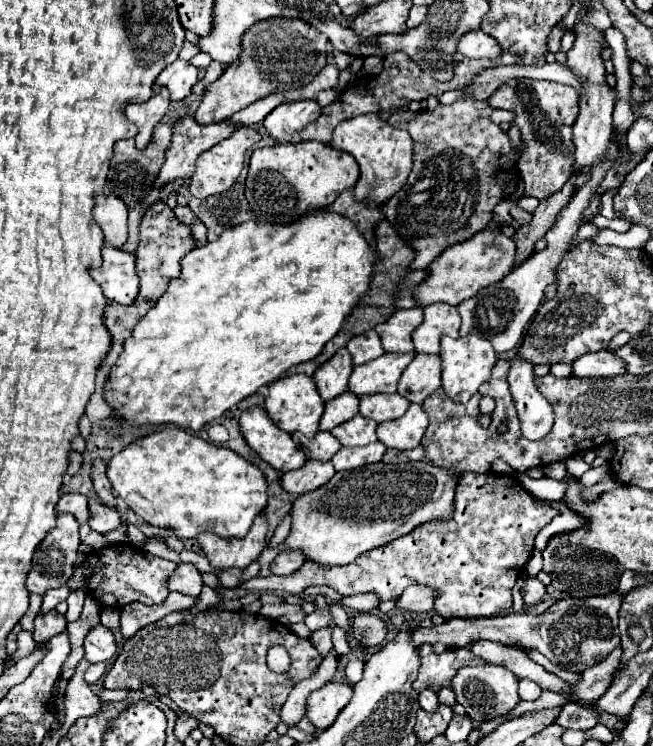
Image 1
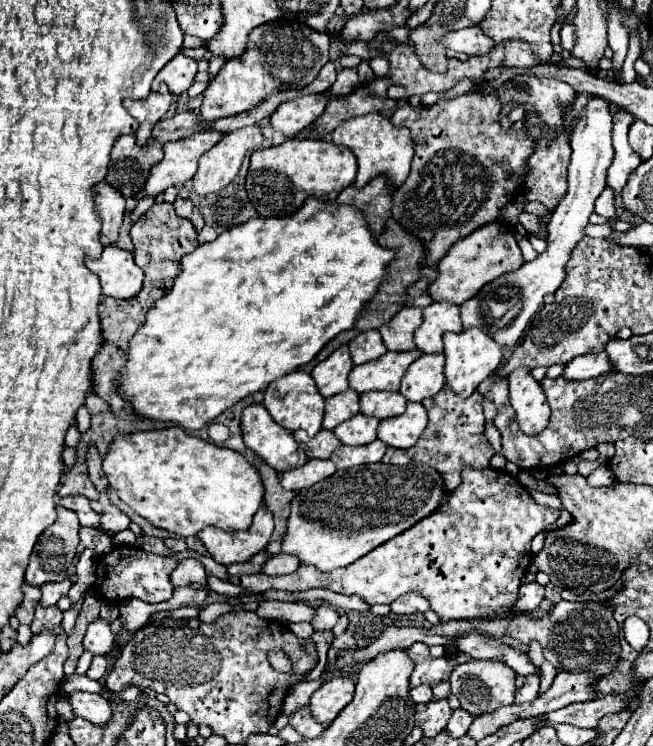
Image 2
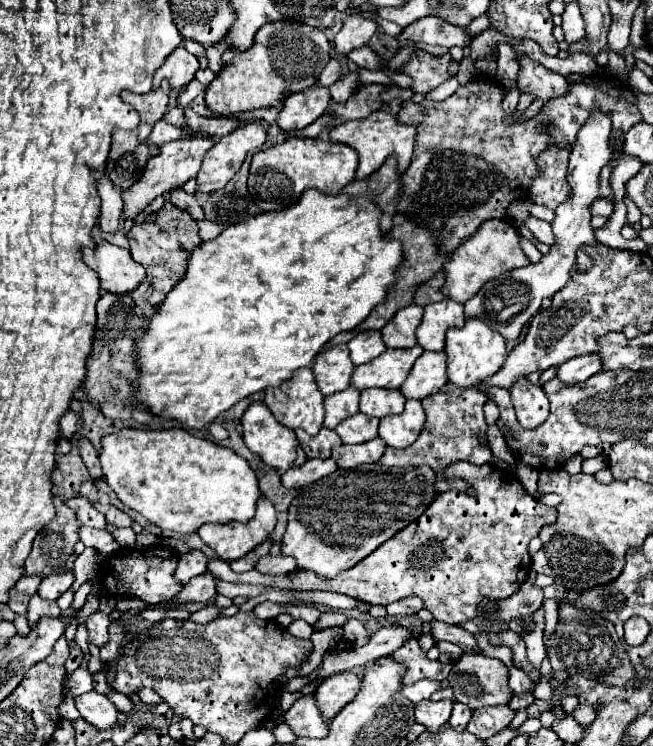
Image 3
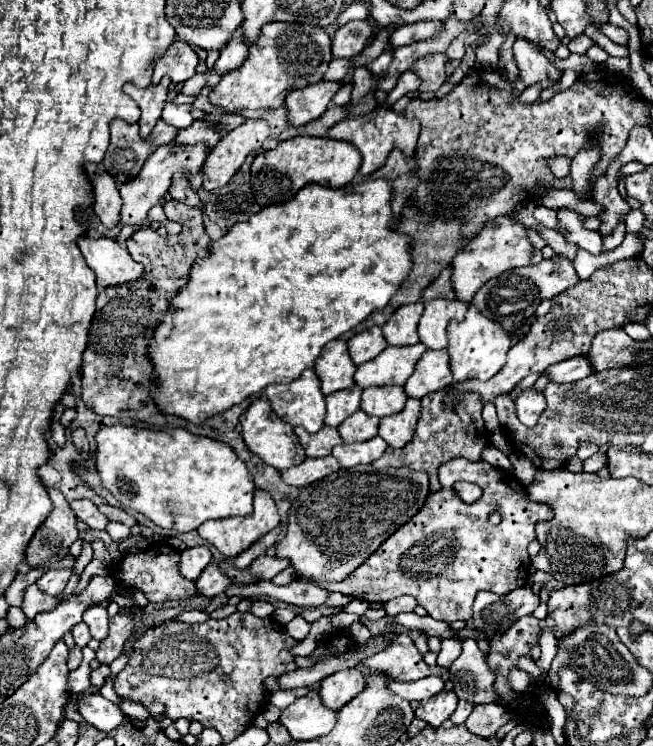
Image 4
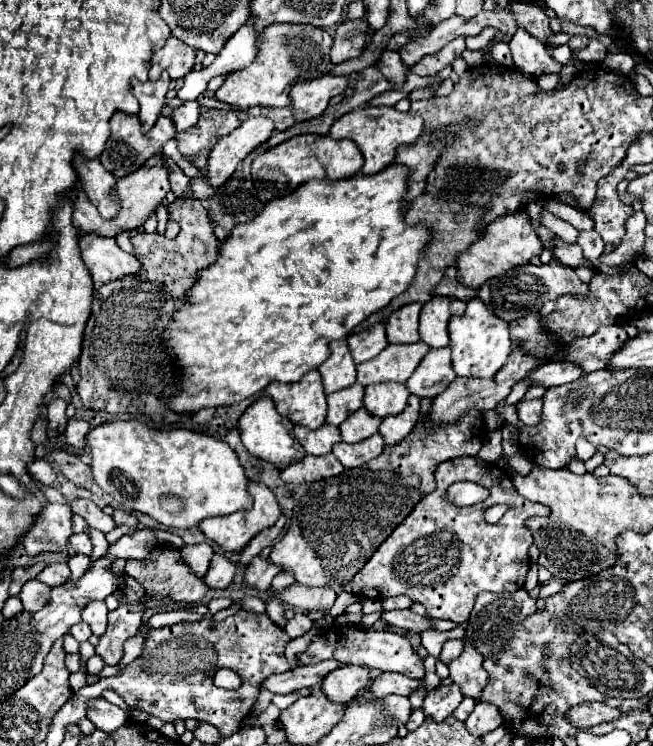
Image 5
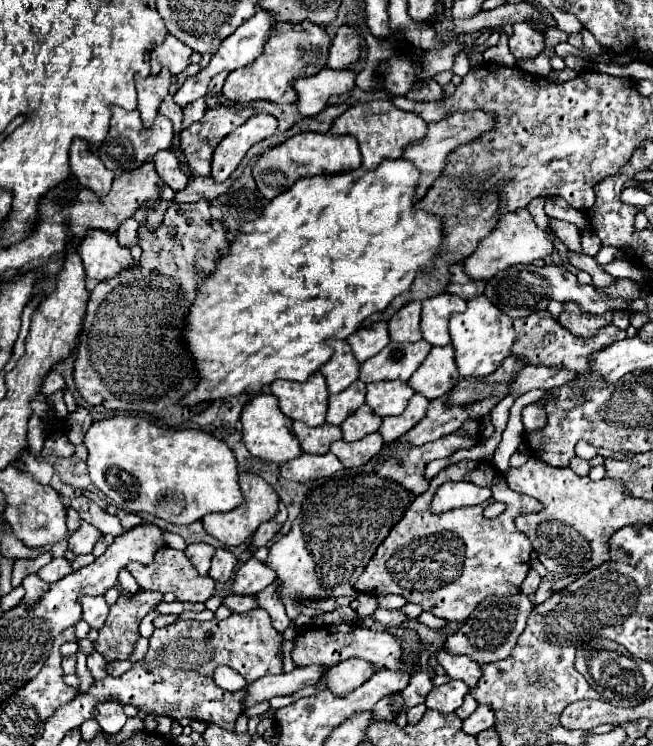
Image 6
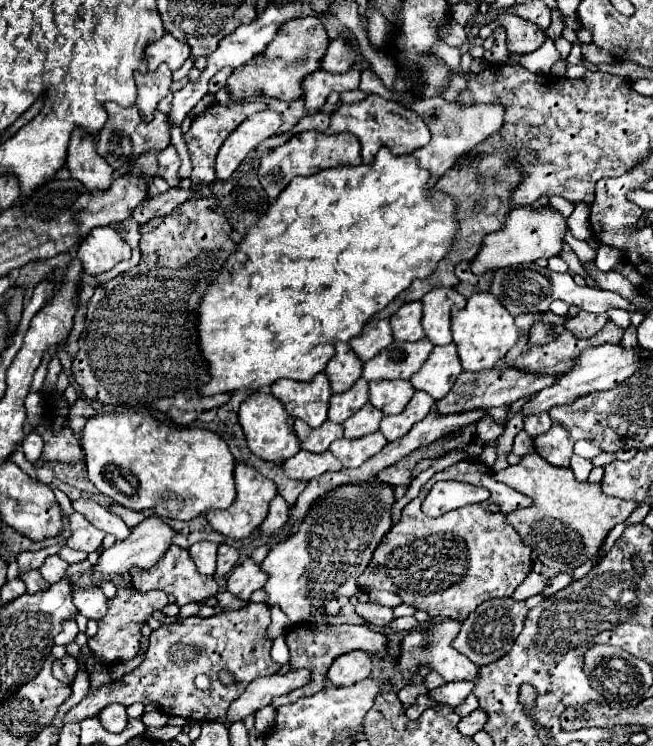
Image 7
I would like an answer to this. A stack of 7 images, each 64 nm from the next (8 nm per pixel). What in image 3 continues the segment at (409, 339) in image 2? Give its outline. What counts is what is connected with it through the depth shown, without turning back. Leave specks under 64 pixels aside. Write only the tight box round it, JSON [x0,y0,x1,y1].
[382,304,422,348]

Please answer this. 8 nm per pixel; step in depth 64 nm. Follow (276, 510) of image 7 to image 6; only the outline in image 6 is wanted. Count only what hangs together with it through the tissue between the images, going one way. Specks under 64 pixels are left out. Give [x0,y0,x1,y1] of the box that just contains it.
[252,502,286,548]

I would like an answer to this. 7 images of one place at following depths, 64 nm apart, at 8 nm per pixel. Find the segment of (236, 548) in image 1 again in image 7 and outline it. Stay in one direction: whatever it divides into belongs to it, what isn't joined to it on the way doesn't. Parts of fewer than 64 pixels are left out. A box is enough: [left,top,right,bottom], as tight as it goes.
[206,464,278,538]

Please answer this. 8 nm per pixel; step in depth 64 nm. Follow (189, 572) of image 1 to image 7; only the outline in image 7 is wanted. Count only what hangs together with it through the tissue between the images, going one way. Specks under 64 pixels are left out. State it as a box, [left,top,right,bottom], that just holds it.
[188,542,218,576]

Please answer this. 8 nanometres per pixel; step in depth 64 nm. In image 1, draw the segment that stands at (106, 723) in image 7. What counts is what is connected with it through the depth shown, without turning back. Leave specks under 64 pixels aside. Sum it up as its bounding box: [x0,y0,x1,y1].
[64,658,102,724]

